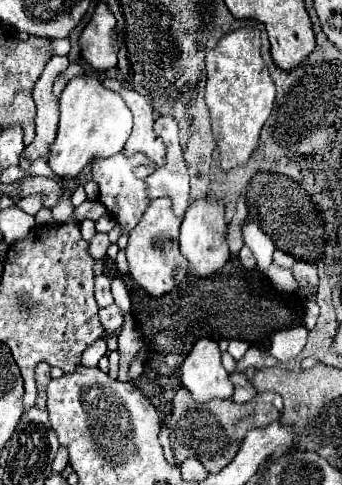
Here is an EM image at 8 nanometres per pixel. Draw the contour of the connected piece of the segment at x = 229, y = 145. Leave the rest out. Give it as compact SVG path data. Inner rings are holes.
M242 28L226 34L216 48L206 54L206 106L210 110L212 134L220 150L222 170L228 172L246 164L258 146L260 130L274 106L274 84L260 56L260 32Z

